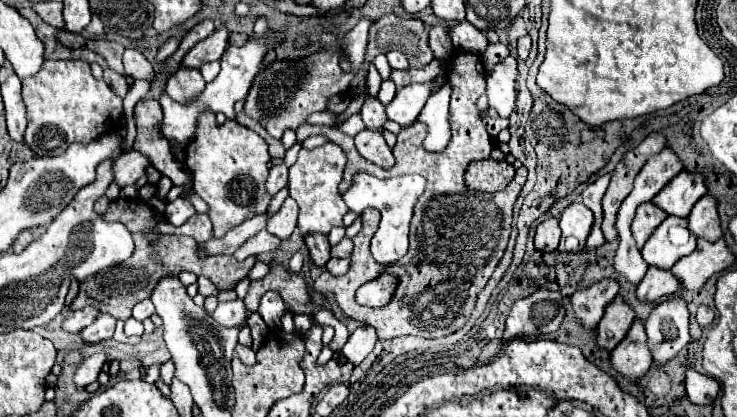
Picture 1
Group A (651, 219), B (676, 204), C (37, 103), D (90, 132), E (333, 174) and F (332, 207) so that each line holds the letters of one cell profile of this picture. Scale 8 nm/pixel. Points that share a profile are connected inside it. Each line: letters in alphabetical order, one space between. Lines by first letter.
A
B
C D
E F

